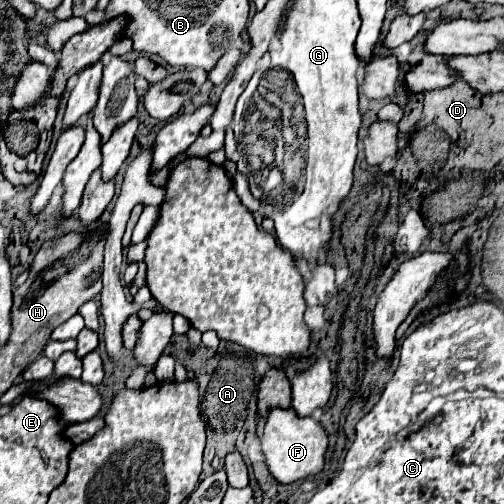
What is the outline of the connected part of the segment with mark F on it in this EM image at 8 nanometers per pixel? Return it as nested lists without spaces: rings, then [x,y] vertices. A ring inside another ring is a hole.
[[[274,408],[268,414],[264,430],[258,438],[262,442],[262,454],[266,458],[268,472],[282,484],[290,484],[310,474],[318,474],[324,466],[324,452],[328,448],[326,432],[314,418],[296,416],[292,408]]]

